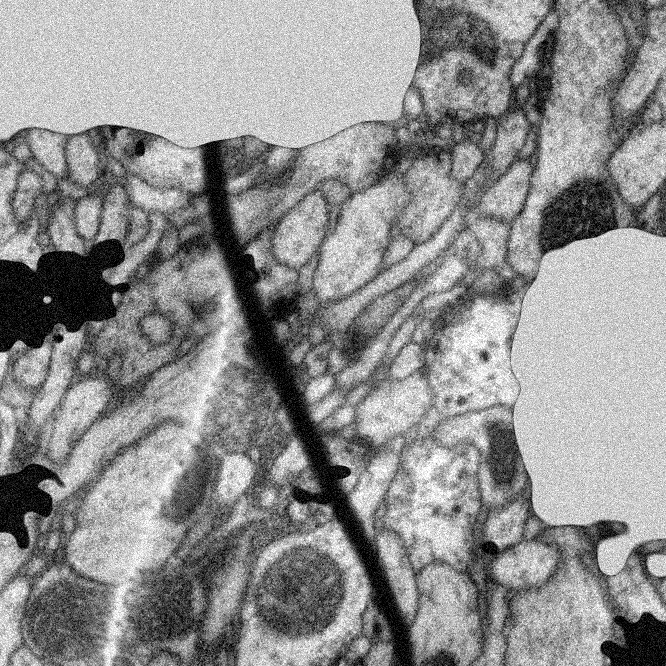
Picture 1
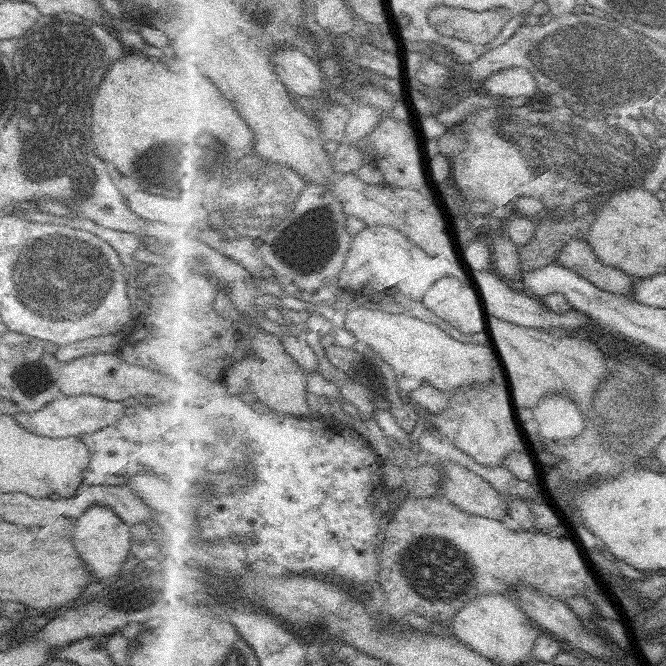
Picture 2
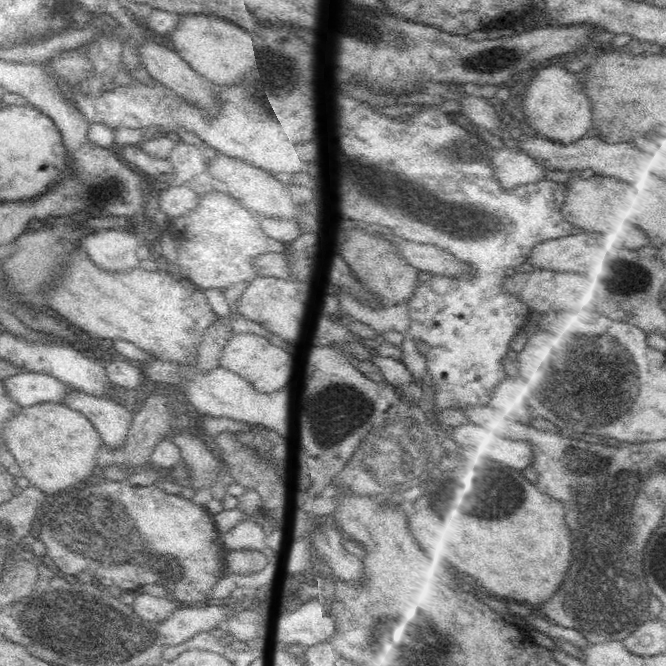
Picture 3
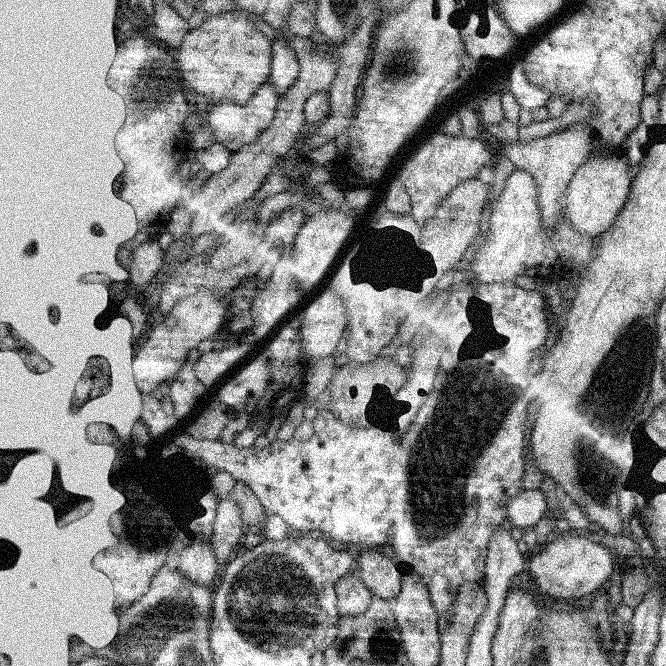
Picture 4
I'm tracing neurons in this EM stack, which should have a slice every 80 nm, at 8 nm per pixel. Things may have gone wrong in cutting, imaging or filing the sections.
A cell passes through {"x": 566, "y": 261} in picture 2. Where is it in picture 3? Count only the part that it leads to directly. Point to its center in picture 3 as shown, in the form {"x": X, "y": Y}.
{"x": 111, "y": 418}

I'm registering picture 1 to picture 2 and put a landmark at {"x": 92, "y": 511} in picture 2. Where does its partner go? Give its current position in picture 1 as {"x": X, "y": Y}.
{"x": 507, "y": 575}

